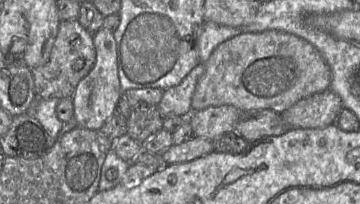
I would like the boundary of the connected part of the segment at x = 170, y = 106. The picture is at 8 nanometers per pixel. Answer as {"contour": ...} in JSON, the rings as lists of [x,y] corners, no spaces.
{"contour":[[[200,62],[195,66],[180,84],[163,91],[163,96],[157,105],[162,116],[187,117],[192,112],[192,97],[199,78],[205,71],[205,65]]]}

